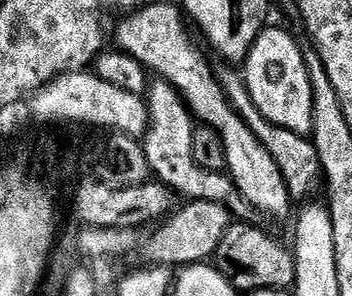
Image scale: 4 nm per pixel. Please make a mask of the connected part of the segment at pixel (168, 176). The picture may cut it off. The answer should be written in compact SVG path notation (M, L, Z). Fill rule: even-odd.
M157 78L150 83L147 89L147 105L149 107L149 129L145 131L143 145L150 173L160 183L172 188L178 197L185 196L186 201L219 202L224 204L234 217L248 217L245 215L250 215L249 204L237 193L232 178L225 172L203 170L195 162L191 154L191 134L195 121L180 94L166 80Z

